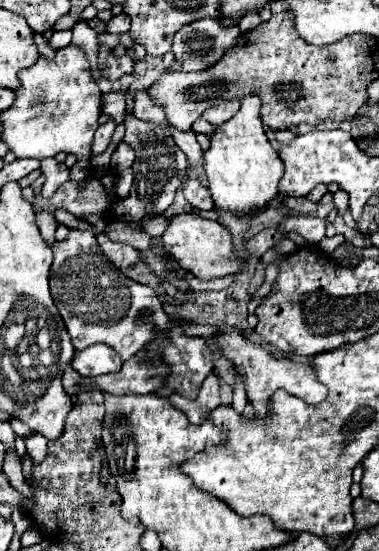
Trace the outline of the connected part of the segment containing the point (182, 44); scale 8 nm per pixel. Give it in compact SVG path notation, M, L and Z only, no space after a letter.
M203 18L185 24L175 34L171 52L185 72L207 70L235 46L239 34L241 30L237 24L225 26L219 18Z

